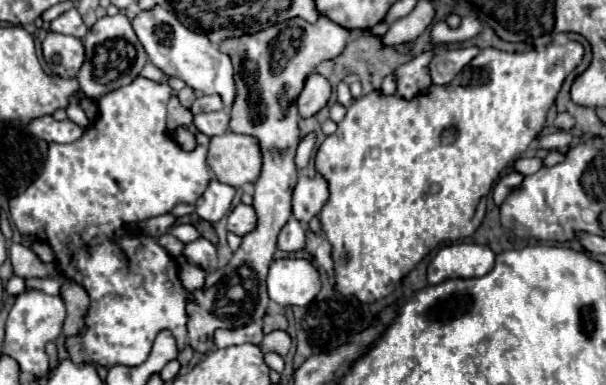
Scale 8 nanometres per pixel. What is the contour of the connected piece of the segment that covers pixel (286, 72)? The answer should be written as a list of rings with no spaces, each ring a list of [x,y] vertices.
[[[320,17],[314,25],[304,19],[290,19],[256,35],[226,39],[218,45],[220,51],[228,53],[232,59],[236,81],[236,101],[230,109],[228,127],[234,133],[258,139],[262,173],[254,183],[252,201],[256,211],[256,229],[242,237],[242,245],[230,263],[220,271],[208,273],[202,291],[192,291],[194,297],[188,299],[188,341],[194,351],[210,351],[214,347],[212,337],[216,329],[248,325],[252,321],[260,321],[266,313],[266,275],[276,253],[276,237],[292,215],[290,199],[298,179],[294,165],[294,153],[300,143],[296,99],[304,87],[304,79],[314,71],[314,67],[344,51],[348,35],[348,29],[336,25],[328,17]]]

